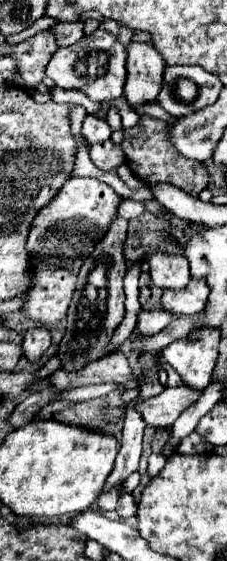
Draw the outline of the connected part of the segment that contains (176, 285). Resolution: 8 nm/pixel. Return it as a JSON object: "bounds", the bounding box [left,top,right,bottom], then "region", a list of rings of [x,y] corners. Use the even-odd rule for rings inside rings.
{"bounds":[149,252,189,290],"region":[[[155,252],[149,258],[149,274],[157,288],[181,290],[189,282],[189,262],[181,256],[165,256],[163,252]]]}

